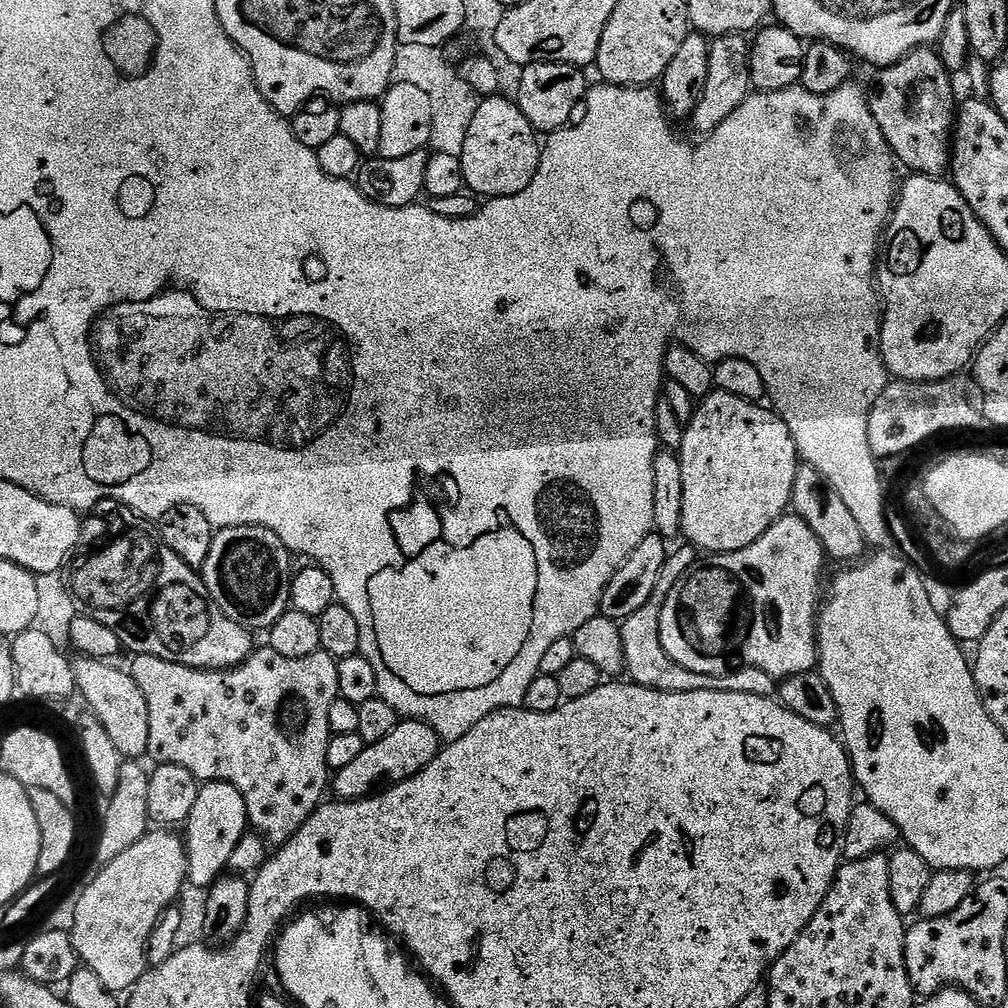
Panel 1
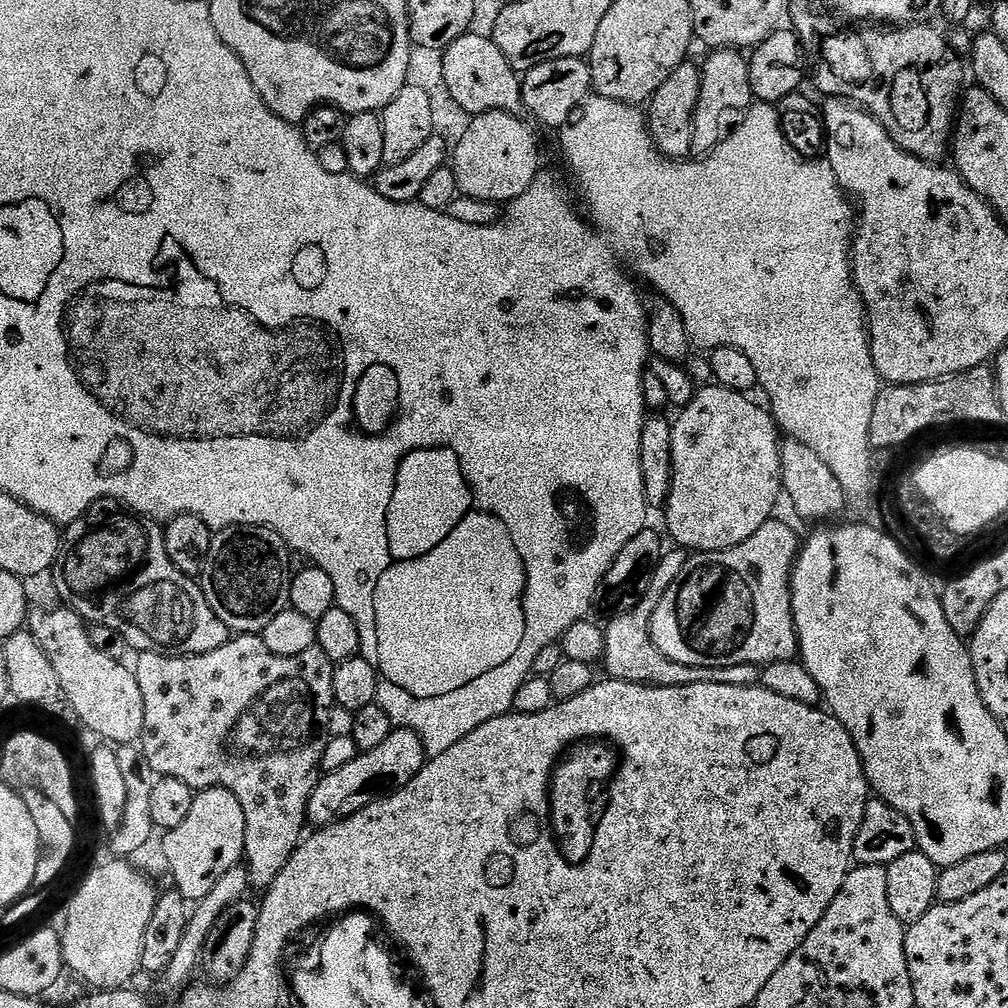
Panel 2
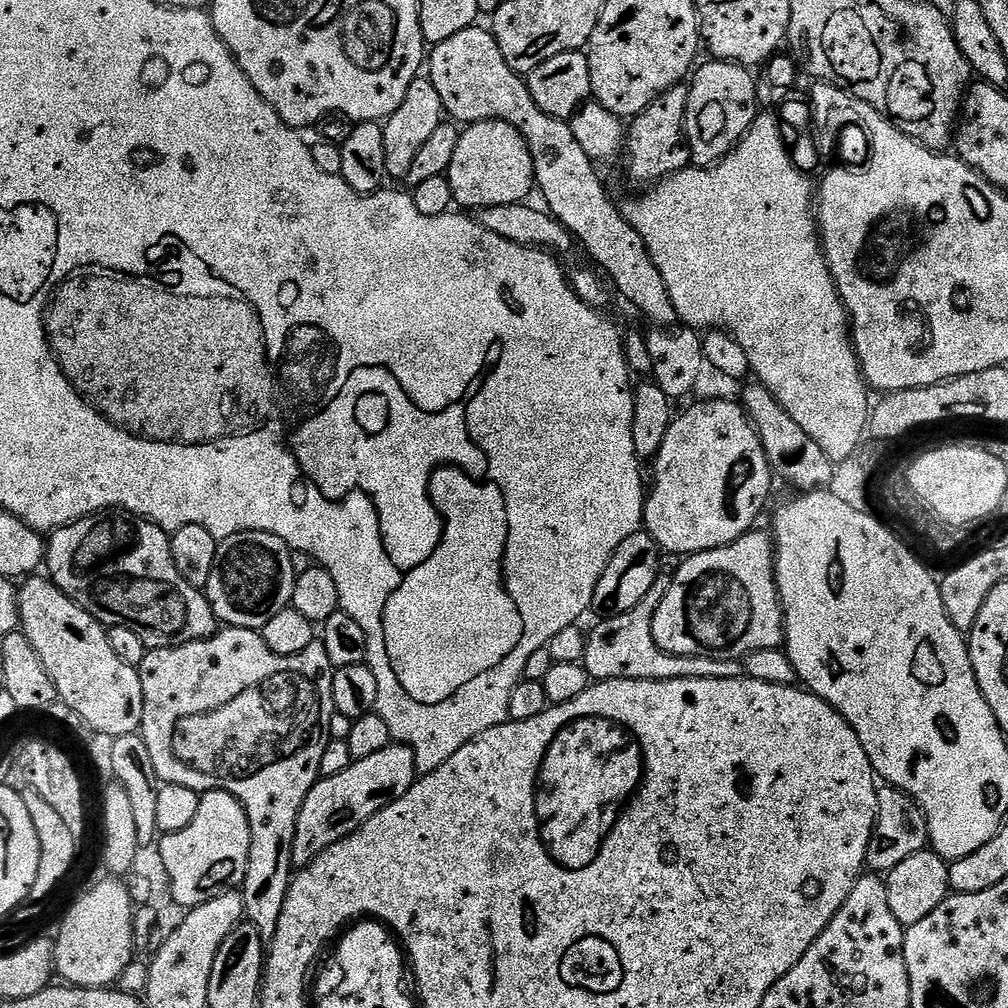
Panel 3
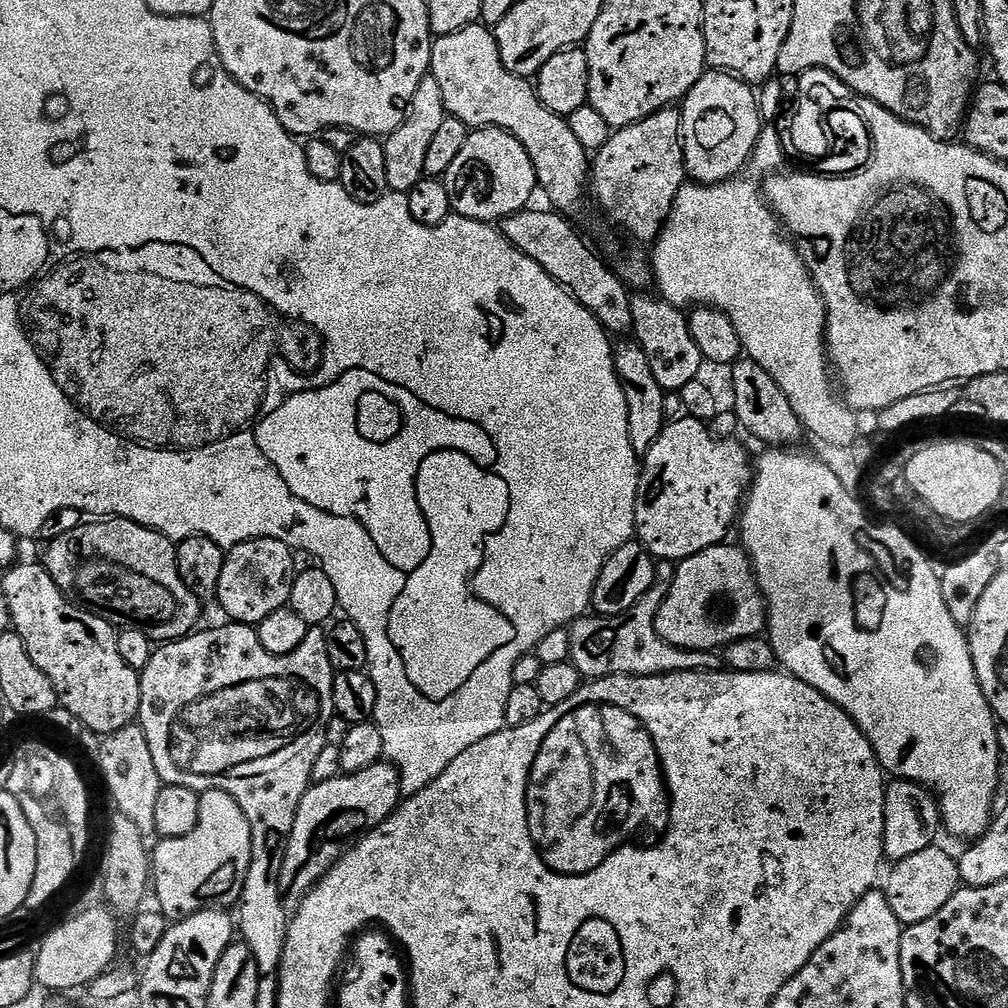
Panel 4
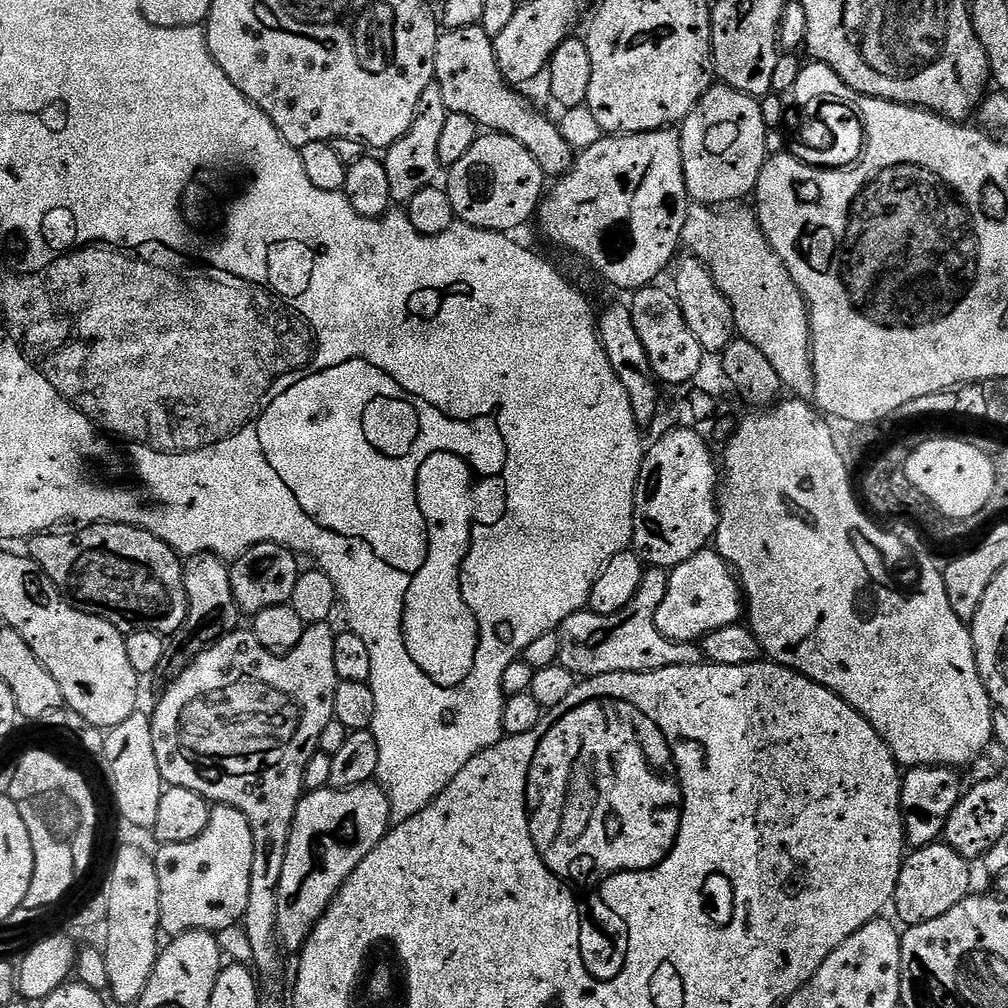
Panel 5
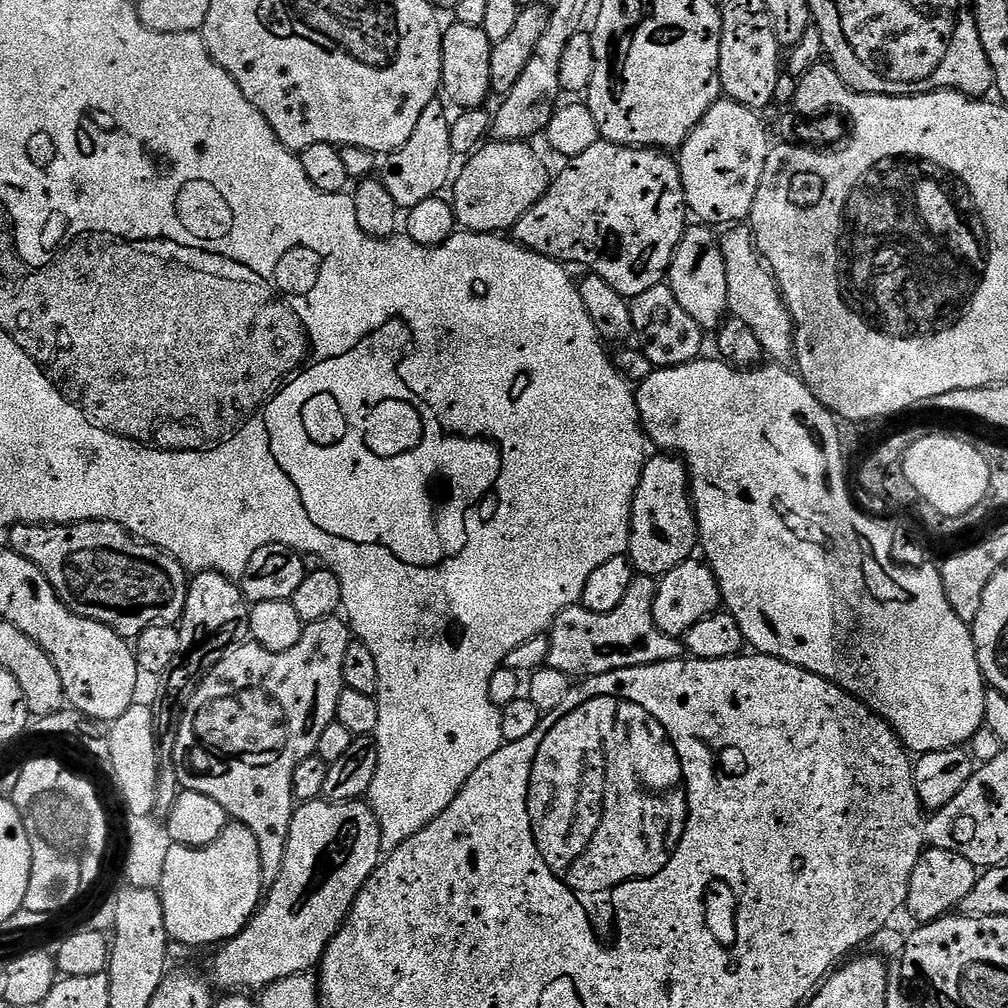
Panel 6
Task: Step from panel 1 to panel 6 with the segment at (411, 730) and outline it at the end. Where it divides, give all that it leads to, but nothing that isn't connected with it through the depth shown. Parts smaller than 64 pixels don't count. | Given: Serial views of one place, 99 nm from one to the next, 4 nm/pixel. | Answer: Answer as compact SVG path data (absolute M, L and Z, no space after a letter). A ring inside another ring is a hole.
M323 798L319 800L303 801L292 813L290 838L286 842L286 858L282 862L282 870L278 874L278 878L270 885L266 895L263 897L262 907L233 940L227 941L227 943L217 951L221 952L212 960L213 977L211 976L211 979L214 981L214 984L214 979L216 979L217 986L224 988L220 990L252 990L248 988L263 990L267 988L269 984L278 982L282 978L290 978L299 972L311 973L313 969L319 965L321 957L324 956L324 951L328 948L328 943L334 938L334 934L344 925L344 920L348 917L348 911L351 910L352 904L356 901L356 895L360 893L362 886L368 881L373 870L380 865L381 859L380 827L378 826L378 818L374 814L371 804L365 802L363 799L342 802L341 804L331 804L329 800Z

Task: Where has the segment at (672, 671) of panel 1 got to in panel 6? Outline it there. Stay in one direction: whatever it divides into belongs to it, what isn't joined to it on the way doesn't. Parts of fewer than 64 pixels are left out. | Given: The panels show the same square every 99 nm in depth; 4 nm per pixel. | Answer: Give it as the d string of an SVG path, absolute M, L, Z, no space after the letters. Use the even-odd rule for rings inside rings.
M633 575L626 598L610 614L594 614L583 606L562 610L547 633L549 650L547 667L562 670L573 678L601 676L614 670L670 662L685 655L677 637L658 630L652 613L657 581L651 576Z

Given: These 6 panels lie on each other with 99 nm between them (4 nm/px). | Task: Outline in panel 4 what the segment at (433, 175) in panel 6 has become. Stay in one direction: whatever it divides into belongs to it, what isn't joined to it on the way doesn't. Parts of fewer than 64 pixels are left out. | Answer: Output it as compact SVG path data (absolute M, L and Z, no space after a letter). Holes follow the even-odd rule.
M430 74L424 76L422 82L418 82L418 90L414 90L414 98L410 102L402 126L398 126L398 130L394 130L383 141L386 150L386 182L391 191L407 194L419 180L425 179L424 167L430 142L434 142L446 117L448 111L442 102L442 90L438 86L438 78Z

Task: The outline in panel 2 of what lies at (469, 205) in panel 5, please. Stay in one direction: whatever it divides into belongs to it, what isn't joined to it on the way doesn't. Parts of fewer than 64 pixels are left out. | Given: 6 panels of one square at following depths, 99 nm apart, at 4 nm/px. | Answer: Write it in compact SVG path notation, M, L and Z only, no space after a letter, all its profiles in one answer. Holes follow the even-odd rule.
M487 112L472 118L470 130L466 130L466 135L456 143L450 156L450 167L454 178L458 178L460 195L504 206L530 190L534 178L542 172L540 148L536 145L535 134L532 133L533 125L523 124L520 119L519 115L511 112Z

